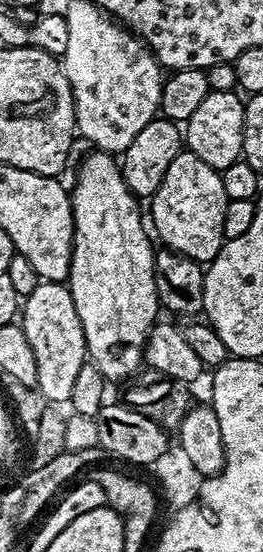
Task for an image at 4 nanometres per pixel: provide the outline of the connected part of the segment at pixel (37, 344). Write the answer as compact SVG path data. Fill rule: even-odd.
M40 281L34 291L23 298L22 324L26 339L30 339L30 351L34 351L34 363L38 367L35 388L48 403L71 401L74 378L86 364L88 348L78 311L74 307L72 292L67 284L59 281Z

